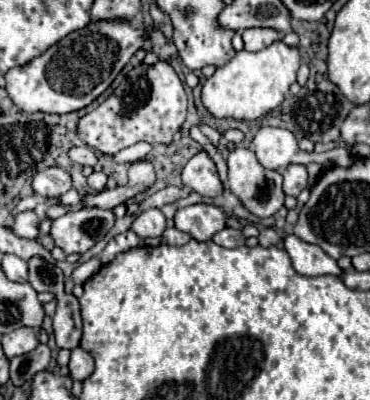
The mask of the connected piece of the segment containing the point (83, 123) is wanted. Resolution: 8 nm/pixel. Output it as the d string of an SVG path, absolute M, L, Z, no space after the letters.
M157 61L155 65L139 65L129 71L125 81L113 91L113 95L107 97L105 103L79 121L79 135L83 143L95 147L97 151L115 155L139 141L147 141L149 145L171 143L173 133L185 121L185 113L187 95L181 79L167 61Z

